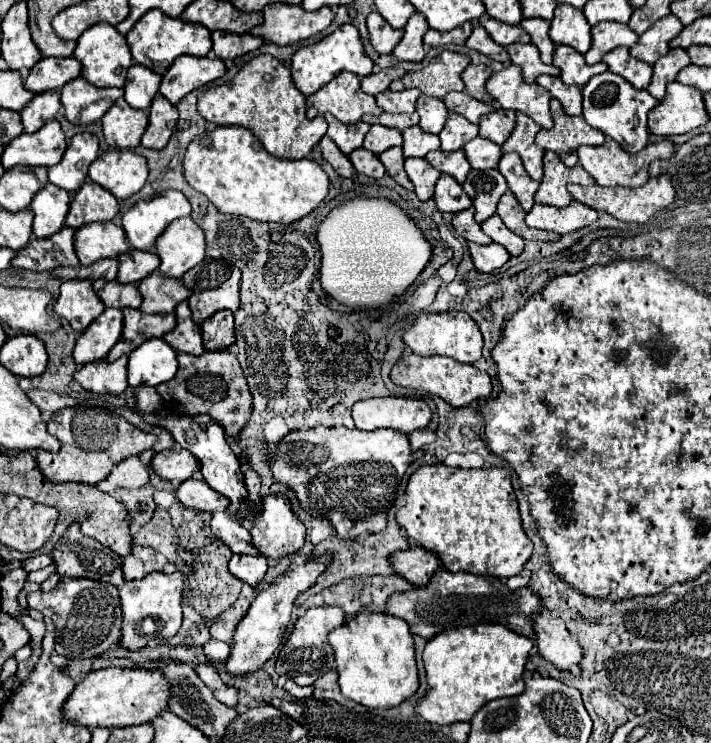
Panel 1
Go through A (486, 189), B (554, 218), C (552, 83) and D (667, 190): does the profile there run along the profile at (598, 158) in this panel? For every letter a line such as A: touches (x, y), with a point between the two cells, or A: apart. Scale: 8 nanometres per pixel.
A: apart
B: apart
C: apart
D: touches (623, 186)

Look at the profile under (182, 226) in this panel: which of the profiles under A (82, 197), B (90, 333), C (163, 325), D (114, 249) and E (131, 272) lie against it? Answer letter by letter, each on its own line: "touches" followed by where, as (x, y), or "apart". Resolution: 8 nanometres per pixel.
A: apart
B: apart
C: apart
D: apart
E: touches (158, 257)

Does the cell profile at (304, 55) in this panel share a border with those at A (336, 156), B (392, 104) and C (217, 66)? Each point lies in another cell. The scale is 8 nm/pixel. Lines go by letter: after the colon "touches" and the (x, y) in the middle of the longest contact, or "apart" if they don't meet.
A: apart
B: apart
C: apart

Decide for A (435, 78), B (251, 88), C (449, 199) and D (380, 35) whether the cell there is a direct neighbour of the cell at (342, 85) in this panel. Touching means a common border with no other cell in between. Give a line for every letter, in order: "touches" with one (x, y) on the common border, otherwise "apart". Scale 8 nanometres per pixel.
A: apart
B: touches (306, 114)
C: apart
D: apart

